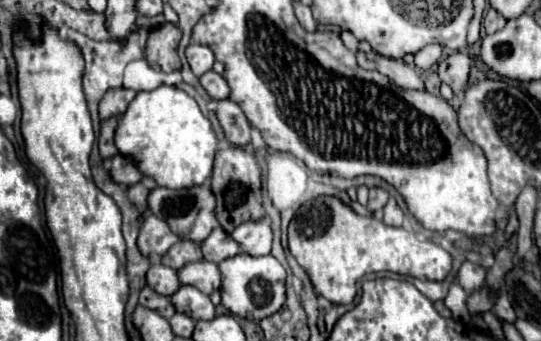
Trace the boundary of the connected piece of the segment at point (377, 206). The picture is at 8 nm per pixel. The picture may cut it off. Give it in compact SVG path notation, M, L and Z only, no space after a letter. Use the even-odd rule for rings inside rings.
M370 189L370 199L368 199L368 205L366 209L368 211L380 211L388 201L388 193L384 189Z

